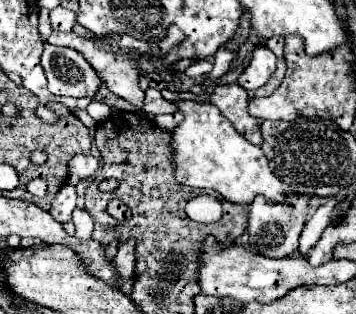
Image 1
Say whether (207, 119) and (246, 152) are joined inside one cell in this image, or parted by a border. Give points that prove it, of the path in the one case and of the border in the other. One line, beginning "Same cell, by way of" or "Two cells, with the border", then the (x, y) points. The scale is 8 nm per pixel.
Same cell, by way of (225, 142)

